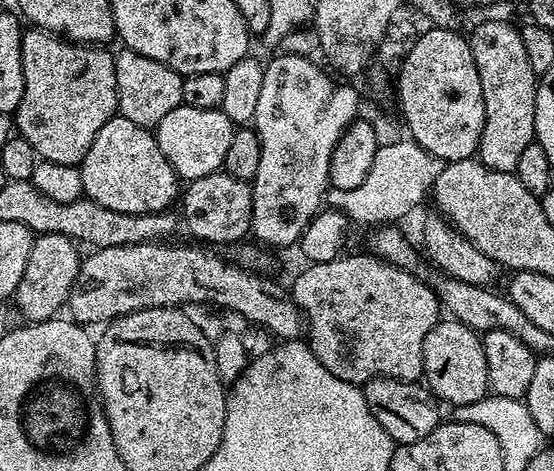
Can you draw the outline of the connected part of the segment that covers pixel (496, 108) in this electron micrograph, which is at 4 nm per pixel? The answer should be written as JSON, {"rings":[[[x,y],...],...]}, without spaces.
{"rings":[[[484,21],[467,34],[470,55],[478,67],[478,83],[482,83],[484,126],[480,136],[478,160],[494,171],[515,173],[522,150],[534,144],[534,103],[538,74],[526,59],[519,28],[508,21]]]}

